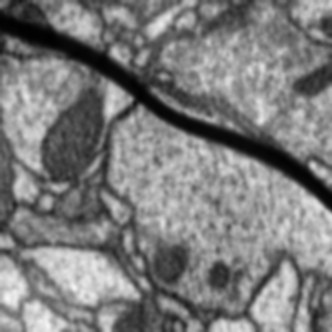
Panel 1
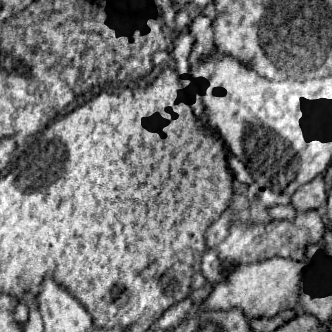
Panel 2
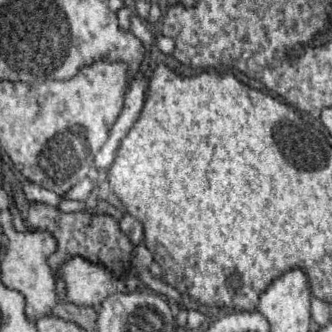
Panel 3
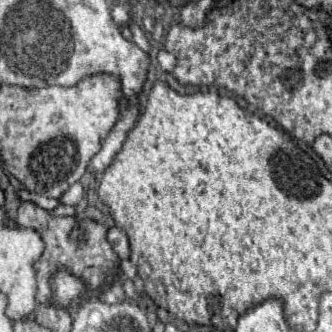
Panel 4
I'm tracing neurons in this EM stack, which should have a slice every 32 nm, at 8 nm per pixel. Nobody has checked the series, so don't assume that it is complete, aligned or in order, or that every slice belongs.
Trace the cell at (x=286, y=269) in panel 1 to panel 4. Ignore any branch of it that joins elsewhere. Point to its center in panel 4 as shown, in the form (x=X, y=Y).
(x=263, y=331)

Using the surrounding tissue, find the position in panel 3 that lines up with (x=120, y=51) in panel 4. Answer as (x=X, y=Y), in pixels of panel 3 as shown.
(x=118, y=41)

